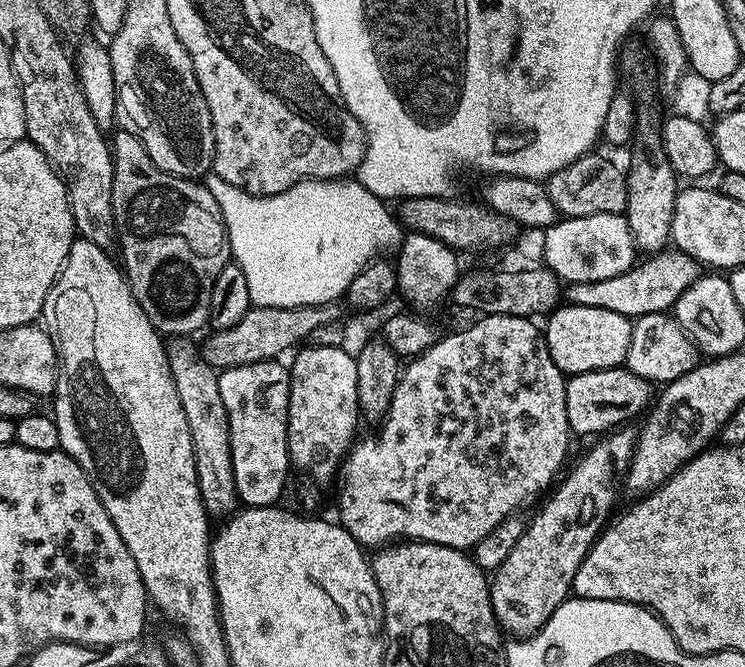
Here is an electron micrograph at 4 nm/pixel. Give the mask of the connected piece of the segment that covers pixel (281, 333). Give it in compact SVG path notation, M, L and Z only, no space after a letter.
M308 305L300 308L278 308L278 307L258 307L250 308L246 315L241 318L235 326L226 329L217 329L213 331L212 336L205 340L200 352L214 368L232 368L233 366L250 365L254 362L277 359L282 356L286 350L295 349L319 326L322 326L330 316L326 313L327 309L323 305Z

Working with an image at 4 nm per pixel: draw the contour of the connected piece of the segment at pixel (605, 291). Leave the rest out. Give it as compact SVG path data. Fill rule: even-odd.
M665 250L645 260L648 260L645 264L637 263L629 272L618 274L618 278L606 278L602 282L589 284L568 284L562 292L563 303L598 306L614 310L614 314L639 318L655 312L668 312L682 293L702 275L702 266L679 250Z

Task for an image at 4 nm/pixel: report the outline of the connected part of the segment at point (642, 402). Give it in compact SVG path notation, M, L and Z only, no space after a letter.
M624 366L569 375L564 385L569 429L575 435L577 432L580 436L588 436L591 432L604 434L617 426L627 425L631 416L643 410L652 396L652 388L649 381L635 376Z

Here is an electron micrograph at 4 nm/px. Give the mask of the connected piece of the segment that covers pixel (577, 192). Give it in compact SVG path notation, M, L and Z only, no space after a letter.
M581 156L570 166L547 177L547 195L561 217L590 214L624 214L628 211L628 182L625 173L604 156Z

